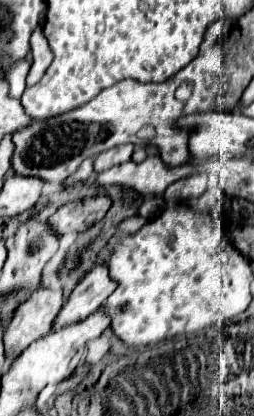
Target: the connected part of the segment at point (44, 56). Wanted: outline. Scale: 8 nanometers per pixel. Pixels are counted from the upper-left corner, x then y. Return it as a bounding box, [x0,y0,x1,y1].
[26,27,52,87]

